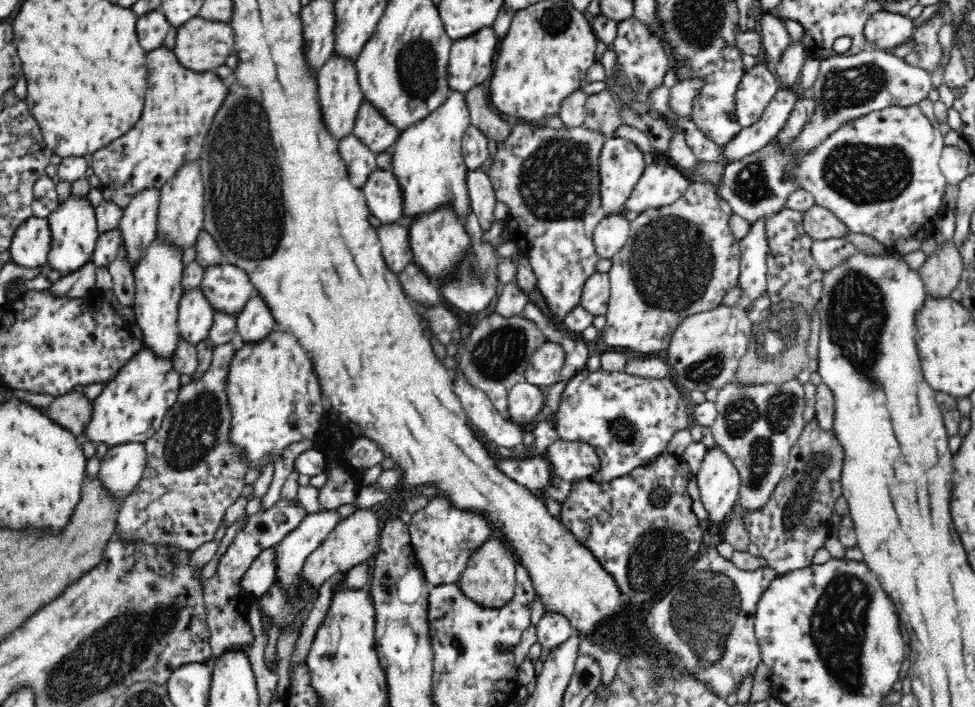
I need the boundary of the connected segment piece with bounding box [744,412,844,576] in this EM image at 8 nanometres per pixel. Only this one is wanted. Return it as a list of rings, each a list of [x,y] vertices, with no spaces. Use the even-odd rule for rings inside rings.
[[[816,412],[810,422],[805,422],[804,430],[800,433],[796,444],[789,452],[787,467],[783,479],[772,490],[772,496],[762,508],[746,510],[744,514],[744,528],[748,530],[750,540],[758,547],[760,555],[768,562],[778,576],[788,571],[800,570],[811,566],[813,557],[820,551],[828,538],[827,533],[832,528],[832,514],[836,511],[836,500],[842,498],[841,474],[844,466],[844,446],[840,443],[834,427],[826,429],[820,425]]]

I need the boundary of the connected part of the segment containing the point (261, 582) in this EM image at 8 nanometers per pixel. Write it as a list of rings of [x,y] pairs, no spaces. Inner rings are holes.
[[[272,547],[264,550],[254,560],[253,566],[244,575],[243,587],[246,591],[254,593],[257,598],[274,584],[276,572],[278,572],[277,548]]]

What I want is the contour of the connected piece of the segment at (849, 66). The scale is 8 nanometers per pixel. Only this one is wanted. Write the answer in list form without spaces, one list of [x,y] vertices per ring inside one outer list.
[[[867,49],[855,56],[830,56],[819,59],[819,62],[819,72],[813,87],[815,105],[796,138],[785,144],[777,136],[760,151],[725,166],[720,195],[730,203],[733,214],[740,216],[749,228],[758,220],[778,214],[786,207],[788,196],[801,189],[800,179],[795,176],[800,159],[815,152],[834,132],[852,120],[868,116],[870,112],[918,105],[918,102],[928,98],[933,87],[930,73],[904,63],[902,58],[889,51]]]

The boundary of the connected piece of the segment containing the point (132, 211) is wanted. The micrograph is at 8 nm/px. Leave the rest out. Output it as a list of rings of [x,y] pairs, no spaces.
[[[156,183],[142,187],[123,208],[119,227],[124,249],[134,264],[150,241],[157,235],[161,187]]]

